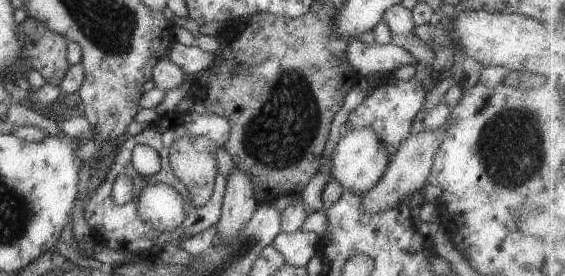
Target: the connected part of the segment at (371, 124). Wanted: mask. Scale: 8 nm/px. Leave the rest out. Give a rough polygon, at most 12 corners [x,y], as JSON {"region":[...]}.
{"region":[[416,79],[381,83],[349,114],[389,157],[426,100]]}

